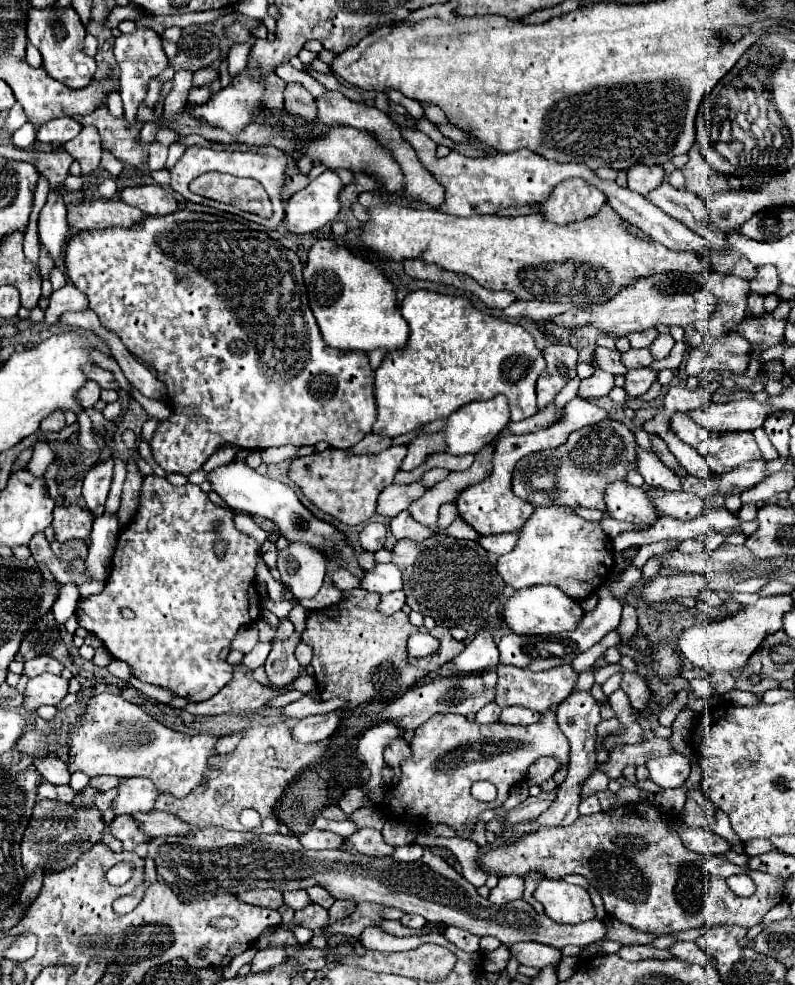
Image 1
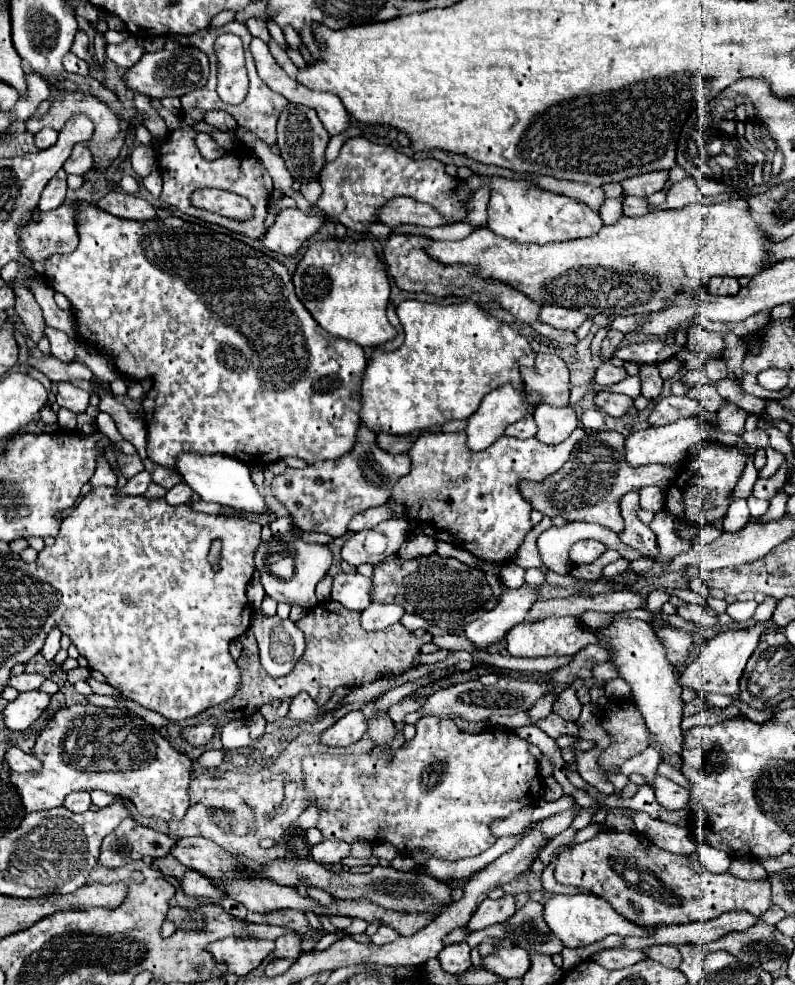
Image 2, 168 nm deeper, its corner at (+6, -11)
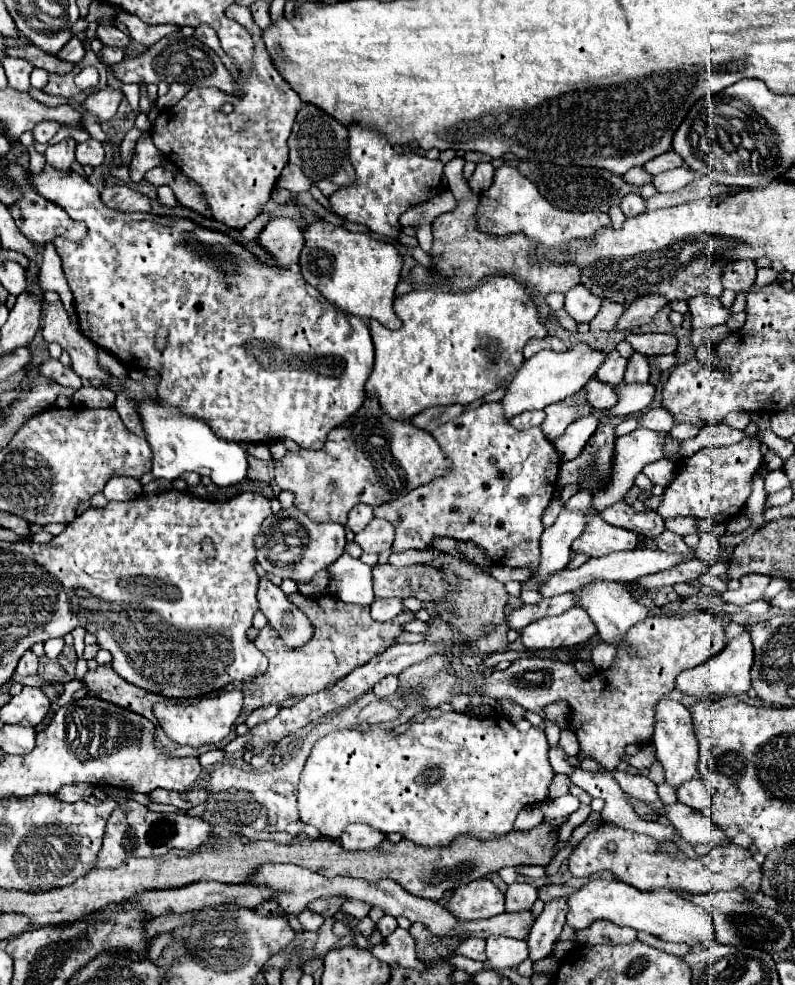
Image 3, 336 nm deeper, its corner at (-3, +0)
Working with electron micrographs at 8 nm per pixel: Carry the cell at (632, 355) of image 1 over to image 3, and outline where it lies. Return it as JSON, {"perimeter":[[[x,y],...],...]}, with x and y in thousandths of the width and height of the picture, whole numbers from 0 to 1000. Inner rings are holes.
{"perimeter":[[[769,356],[764,360],[764,364],[758,366],[758,371],[751,375],[748,383],[758,389],[766,389],[766,391],[779,391],[784,387],[784,379],[786,379],[786,373],[789,373],[789,364],[779,360],[779,356]]]}

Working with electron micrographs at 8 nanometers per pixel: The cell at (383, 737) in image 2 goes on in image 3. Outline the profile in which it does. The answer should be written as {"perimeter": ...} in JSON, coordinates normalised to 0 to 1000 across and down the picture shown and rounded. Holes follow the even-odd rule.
{"perimeter":[[[484,687],[469,697],[474,710],[489,710],[497,702],[499,702],[499,687]]]}

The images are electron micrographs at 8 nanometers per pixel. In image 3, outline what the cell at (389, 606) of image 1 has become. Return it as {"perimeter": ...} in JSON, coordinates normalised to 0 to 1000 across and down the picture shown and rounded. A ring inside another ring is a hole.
{"perimeter":[[[474,608],[467,614],[467,626],[472,630],[489,630],[497,624],[507,620],[507,610],[504,608]]]}

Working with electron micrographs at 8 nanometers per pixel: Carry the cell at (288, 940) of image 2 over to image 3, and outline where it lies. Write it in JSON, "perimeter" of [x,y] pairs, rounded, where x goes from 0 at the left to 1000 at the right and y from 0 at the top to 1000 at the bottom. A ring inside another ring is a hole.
{"perimeter":[[[386,923],[381,927],[376,927],[376,937],[381,939],[384,945],[401,945],[406,935],[409,935],[406,931],[401,931],[401,929],[396,929],[396,927],[386,925]]]}

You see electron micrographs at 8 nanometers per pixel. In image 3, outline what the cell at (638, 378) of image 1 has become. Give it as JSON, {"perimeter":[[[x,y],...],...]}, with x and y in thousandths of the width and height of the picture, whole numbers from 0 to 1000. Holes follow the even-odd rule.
{"perimeter":[[[741,385],[741,389],[736,391],[736,407],[741,413],[751,413],[751,415],[769,415],[771,411],[776,411],[779,407],[779,399],[771,391],[758,389],[753,385]]]}

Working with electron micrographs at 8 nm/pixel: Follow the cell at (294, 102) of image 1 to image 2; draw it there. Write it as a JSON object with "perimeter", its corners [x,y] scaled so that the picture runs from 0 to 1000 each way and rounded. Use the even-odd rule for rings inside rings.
{"perimeter":[[[365,106],[355,112],[352,122],[350,122],[350,144],[347,146],[370,183],[380,187],[390,183],[400,183],[405,171],[410,169],[408,158],[410,158],[413,144],[415,144],[415,136],[410,134],[410,130],[405,130],[405,124],[400,122],[400,116],[395,112],[385,108],[372,108],[372,106]]]}

